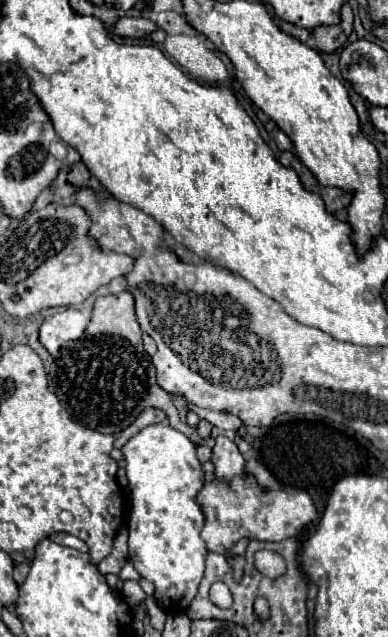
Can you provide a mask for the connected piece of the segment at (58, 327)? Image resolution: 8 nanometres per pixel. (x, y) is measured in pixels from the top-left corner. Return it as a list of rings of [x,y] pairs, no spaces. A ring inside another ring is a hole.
[[[67,307],[61,313],[55,313],[51,319],[47,319],[41,325],[39,339],[47,347],[49,353],[57,353],[61,345],[65,345],[71,339],[79,339],[89,323],[89,317],[81,311]]]

